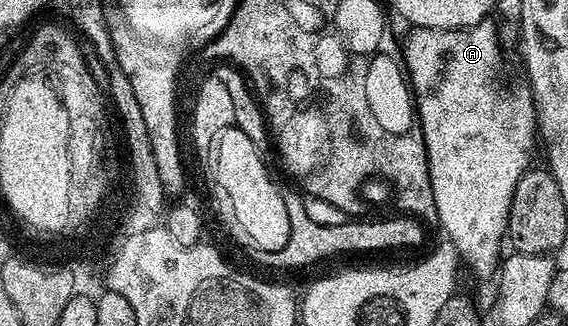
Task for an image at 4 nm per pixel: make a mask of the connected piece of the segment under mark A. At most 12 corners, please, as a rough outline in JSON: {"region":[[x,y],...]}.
{"region":[[492,19],[422,29],[402,65],[436,218],[497,272],[538,145]]}

